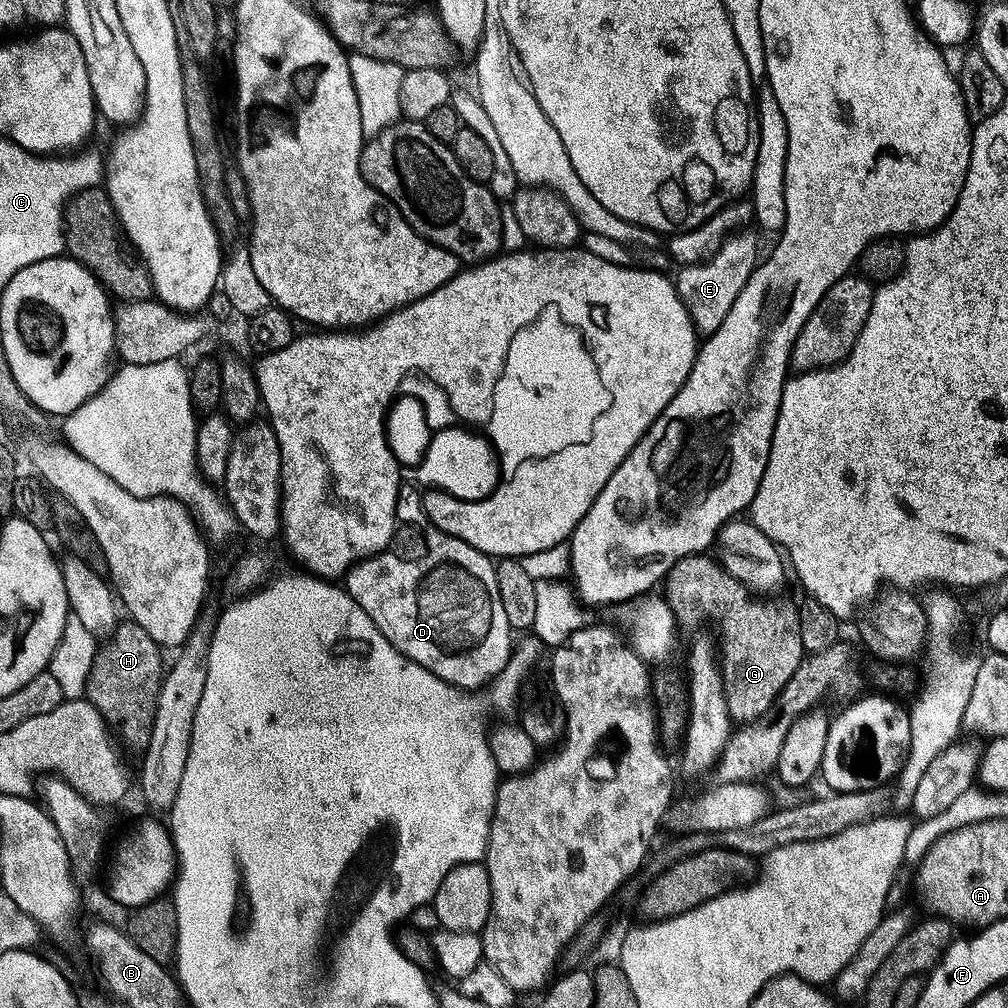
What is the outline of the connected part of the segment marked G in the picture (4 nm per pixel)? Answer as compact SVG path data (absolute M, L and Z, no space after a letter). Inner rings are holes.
M708 554L682 558L663 581L663 599L676 616L677 625L696 628L703 620L716 620L720 627L718 637L718 659L721 676L724 679L725 698L731 719L736 722L757 720L778 698L782 686L790 682L794 670L804 661L806 651L799 637L799 614L797 605L780 598L764 598L755 595L745 584L738 583L721 566L719 559Z

